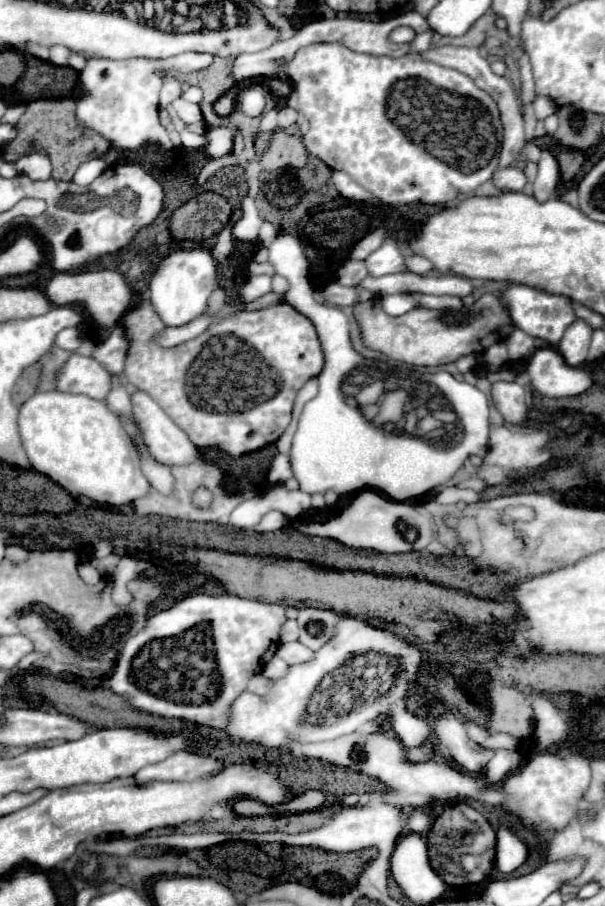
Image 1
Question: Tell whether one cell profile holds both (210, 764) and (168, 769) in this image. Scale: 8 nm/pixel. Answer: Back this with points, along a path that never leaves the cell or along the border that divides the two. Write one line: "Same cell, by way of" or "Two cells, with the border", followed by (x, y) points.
Same cell, by way of (189, 766)

